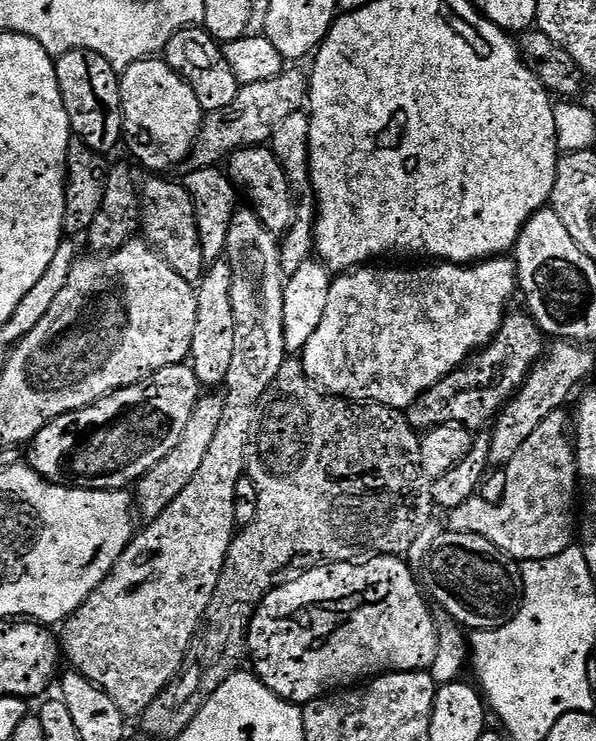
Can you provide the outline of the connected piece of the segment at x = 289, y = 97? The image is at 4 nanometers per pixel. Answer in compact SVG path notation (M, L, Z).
M300 66L285 67L283 72L279 72L272 80L266 82L254 82L241 87L240 92L226 106L217 112L209 112L204 117L204 123L200 126L200 134L196 137L192 151L190 153L190 164L192 168L210 168L219 165L225 158L240 148L255 148L263 145L272 135L272 128L277 125L282 118L289 117L290 114L301 111L305 107L308 99L308 76L300 69Z

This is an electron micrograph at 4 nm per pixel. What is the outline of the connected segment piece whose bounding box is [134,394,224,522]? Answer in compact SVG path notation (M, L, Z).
M201 395L200 399L196 401L196 408L192 412L190 422L186 426L182 438L174 446L174 450L170 450L170 454L166 458L162 458L162 462L158 462L146 475L136 481L134 508L139 515L141 512L145 516L145 521L149 522L158 518L170 506L174 498L178 497L178 494L182 493L182 490L189 485L190 480L201 467L202 458L205 457L210 442L213 441L215 431L222 420L223 408L224 401L219 395Z

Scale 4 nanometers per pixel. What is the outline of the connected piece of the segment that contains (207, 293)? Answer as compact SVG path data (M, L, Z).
M213 261L199 279L196 291L198 313L194 324L194 335L189 352L190 367L203 387L223 385L234 347L233 307L230 306L232 275L227 261Z

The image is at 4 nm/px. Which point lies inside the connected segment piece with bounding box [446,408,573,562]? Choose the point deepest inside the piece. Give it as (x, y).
(531, 521)

